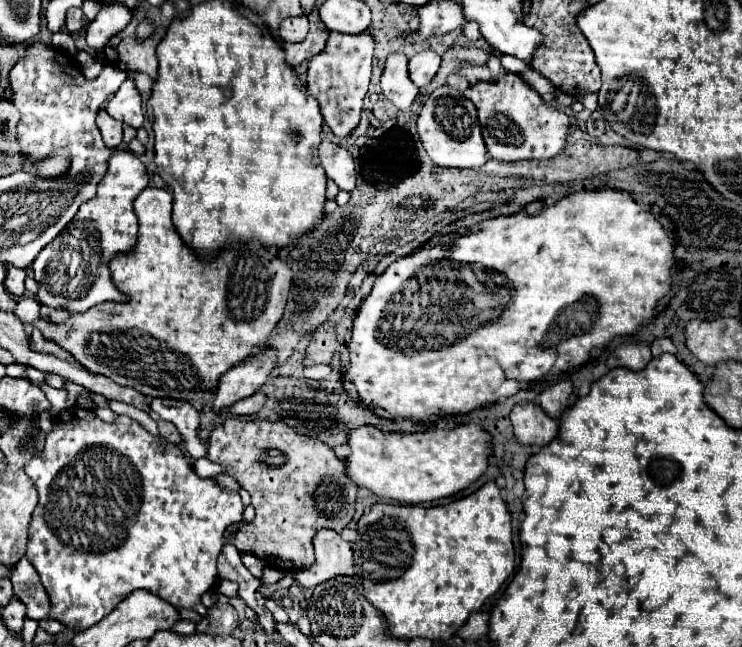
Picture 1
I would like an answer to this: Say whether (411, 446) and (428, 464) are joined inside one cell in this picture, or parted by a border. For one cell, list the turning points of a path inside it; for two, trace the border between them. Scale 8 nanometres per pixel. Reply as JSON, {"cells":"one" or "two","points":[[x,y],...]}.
{"cells":"one","points":[[413,462]]}

